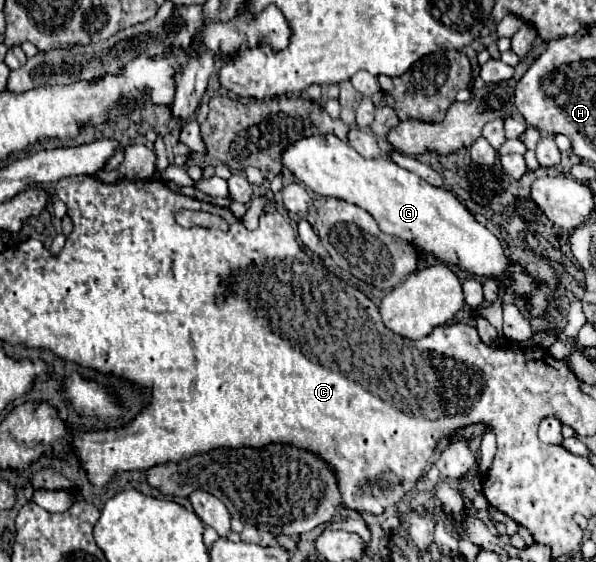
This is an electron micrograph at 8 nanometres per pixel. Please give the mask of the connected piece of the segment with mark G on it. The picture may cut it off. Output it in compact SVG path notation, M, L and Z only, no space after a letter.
M315 134L289 144L281 154L281 164L315 194L341 198L361 206L377 220L383 232L411 242L417 250L425 250L441 262L455 262L461 270L473 276L491 276L499 280L509 270L517 294L529 300L529 312L547 318L551 300L549 286L535 282L535 278L521 266L513 266L503 254L497 236L479 224L449 190L427 184L423 178L399 168L385 156L363 158L335 134Z

